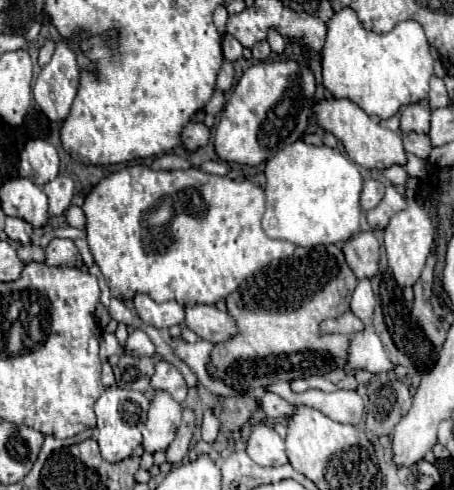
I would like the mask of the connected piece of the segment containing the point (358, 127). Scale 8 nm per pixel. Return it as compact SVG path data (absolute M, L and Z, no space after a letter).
M325 100L313 106L313 114L317 116L317 124L331 132L337 140L343 142L349 158L363 168L369 170L385 170L389 166L405 166L407 154L403 150L401 134L383 128L379 122L373 122L359 106L351 100Z

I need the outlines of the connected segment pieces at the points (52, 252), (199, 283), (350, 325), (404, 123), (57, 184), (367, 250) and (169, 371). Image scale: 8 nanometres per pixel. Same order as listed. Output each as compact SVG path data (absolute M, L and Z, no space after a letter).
M53 238L45 248L45 254L47 254L45 260L47 266L75 266L75 260L79 256L73 240L61 240L61 238Z
M137 164L137 166L127 166L123 170L113 172L111 176L103 178L85 198L81 210L85 212L87 224L85 224L85 232L87 232L87 242L89 242L89 250L97 262L97 266L101 268L105 280L109 282L111 294L117 300L133 300L137 294L147 294L151 296L155 302L169 302L175 300L177 304L181 304L183 308L187 306L199 306L199 304L207 304L213 306L219 300L225 300L231 292L235 292L239 288L239 284L249 278L251 274L255 274L257 270L261 270L263 266L267 266L271 260L279 260L279 258L287 258L293 254L295 244L285 242L285 240L273 240L269 238L263 228L261 228L261 218L265 212L265 192L255 186L249 180L231 180L227 176L215 176L215 174L207 174L199 168L189 168L189 170L153 170L147 164Z
M347 312L335 320L327 320L323 322L323 330L331 332L331 330L339 330L343 334L355 334L359 330L363 330L363 322L353 314L353 312Z
M409 104L401 108L401 132L427 134L431 122L431 110L425 104Z
M57 176L55 180L43 186L43 192L49 198L49 216L61 216L71 206L73 180L67 176Z
M361 232L343 242L341 246L347 264L355 272L355 276L361 278L373 278L377 274L379 266L379 244L373 236L373 232Z
M159 360L155 366L155 374L151 378L151 388L153 390L167 390L177 402L183 402L187 396L187 382L183 378L183 374L165 360Z

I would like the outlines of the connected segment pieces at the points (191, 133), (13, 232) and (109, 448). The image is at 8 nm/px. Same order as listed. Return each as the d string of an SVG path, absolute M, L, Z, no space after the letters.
M189 122L181 134L183 146L187 150L197 150L197 148L205 146L209 142L209 136L211 136L211 130L203 122Z
M7 218L5 220L5 234L19 244L29 244L31 242L31 232L33 232L31 224L21 220L21 218Z
M109 386L95 402L95 416L97 416L97 442L101 448L101 456L107 462L121 462L133 454L133 450L141 444L141 428L145 426L149 410L149 400L143 392L127 390L119 386Z

